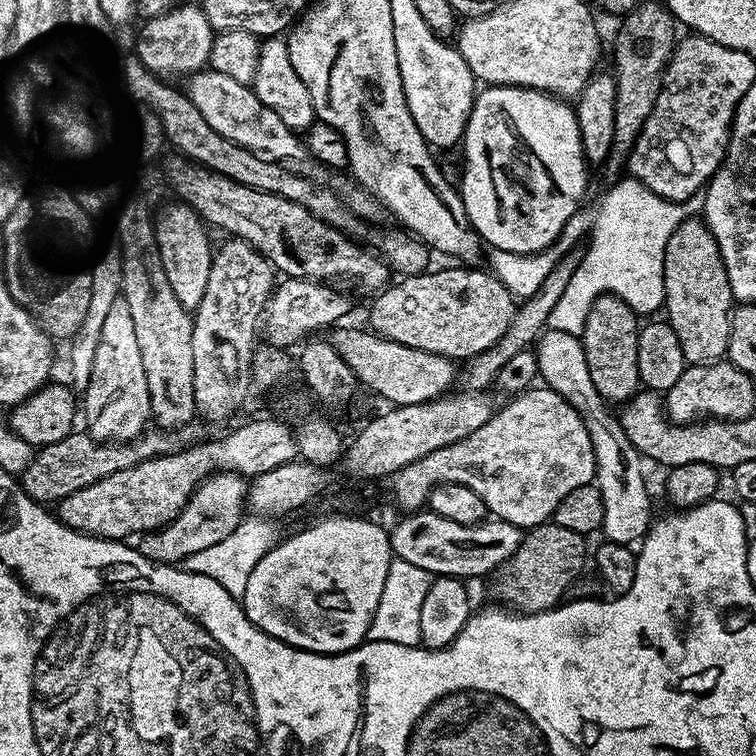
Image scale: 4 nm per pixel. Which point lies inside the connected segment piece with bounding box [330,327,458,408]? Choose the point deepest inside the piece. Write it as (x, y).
(404, 376)

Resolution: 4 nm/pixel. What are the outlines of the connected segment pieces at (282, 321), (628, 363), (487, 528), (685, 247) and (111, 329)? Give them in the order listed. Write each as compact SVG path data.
M284 278L284 279L281 279L281 280L279 281L279 283L277 283L277 284L275 285L274 291L273 291L273 293L272 293L272 298L271 298L271 300L269 300L269 302L268 302L268 307L267 307L267 309L266 309L266 315L263 317L263 320L262 320L262 332L263 332L263 335L264 335L264 332L265 332L266 335L268 335L267 343L268 343L269 345L271 345L271 347L273 347L273 348L278 348L278 349L281 349L281 350L288 350L288 349L291 349L290 346L291 346L292 343L295 342L295 340L300 340L300 339L301 339L300 341L303 341L303 340L305 339L305 337L307 337L309 334L312 334L312 333L308 333L308 334L307 334L307 332L312 332L312 331L315 330L315 328L324 328L324 327L327 326L327 324L332 324L332 323L333 323L332 325L335 325L337 322L340 322L340 321L336 321L336 322L335 322L335 320L340 320L340 319L343 318L344 315L347 314L347 312L348 312L348 300L347 300L346 297L343 296L342 293L340 293L340 292L335 292L335 290L332 289L332 288L335 288L335 287L329 286L327 283L324 283L324 282L317 282L317 281L315 281L315 280L297 280L297 279L295 279L295 278Z
M607 294L599 296L590 306L590 314L586 314L584 333L580 341L584 343L586 366L590 366L590 378L594 378L594 386L598 386L598 394L613 405L623 405L632 399L641 387L638 374L638 338L641 321L638 313L617 296Z
M417 510L411 514L401 515L401 520L396 525L391 525L390 539L392 542L392 555L402 562L410 562L422 570L432 573L433 577L455 576L469 578L468 576L484 576L495 572L514 550L518 550L522 539L522 530L505 520L485 518L479 524L463 524L450 522L450 518L442 518L431 510Z
M700 218L683 220L670 234L664 255L664 306L666 323L678 334L682 354L688 364L715 364L725 359L730 342L730 318L734 301L726 266L710 234Z
M123 298L110 306L102 324L90 382L83 389L80 408L83 420L86 420L85 429L95 440L131 443L149 425L152 403L146 383L146 370L143 369L138 337L135 336L134 318Z

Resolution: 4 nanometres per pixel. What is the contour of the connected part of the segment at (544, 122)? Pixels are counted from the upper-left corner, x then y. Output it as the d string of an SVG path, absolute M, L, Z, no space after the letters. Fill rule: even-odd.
M509 84L485 87L472 104L463 148L464 177L460 184L458 180L458 191L468 223L481 241L503 253L517 252L523 256L551 249L579 210L580 199L588 188L590 165L584 159L573 105L536 88L515 88Z

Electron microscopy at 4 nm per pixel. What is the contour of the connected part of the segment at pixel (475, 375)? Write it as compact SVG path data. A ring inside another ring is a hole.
M583 245L576 246L570 249L564 256L563 254L557 259L553 270L546 274L545 281L539 286L534 295L527 297L518 307L514 318L511 319L510 327L503 334L502 338L490 348L483 351L482 354L472 357L465 363L462 370L461 383L467 391L485 391L494 383L498 374L498 370L510 362L516 354L520 354L522 350L531 347L547 327L547 322L550 314L554 310L554 306L558 304L562 293L569 285L571 278L574 276L575 270L582 262L584 257Z

